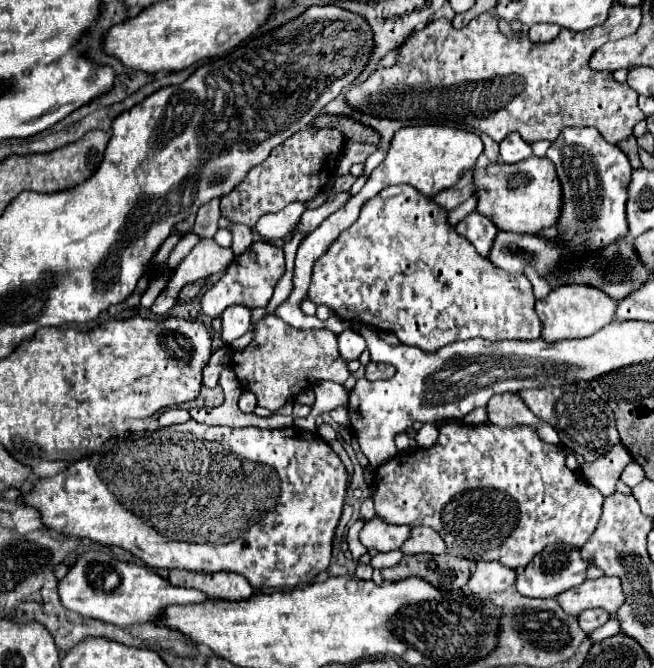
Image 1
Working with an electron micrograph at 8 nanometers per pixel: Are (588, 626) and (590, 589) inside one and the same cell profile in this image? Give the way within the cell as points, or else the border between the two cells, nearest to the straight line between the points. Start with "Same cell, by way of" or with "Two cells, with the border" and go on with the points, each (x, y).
Two cells, with the border (578, 617), (579, 614), (581, 614), (581, 612), (595, 608), (602, 608), (604, 611), (607, 611), (609, 612), (609, 614), (612, 615)

